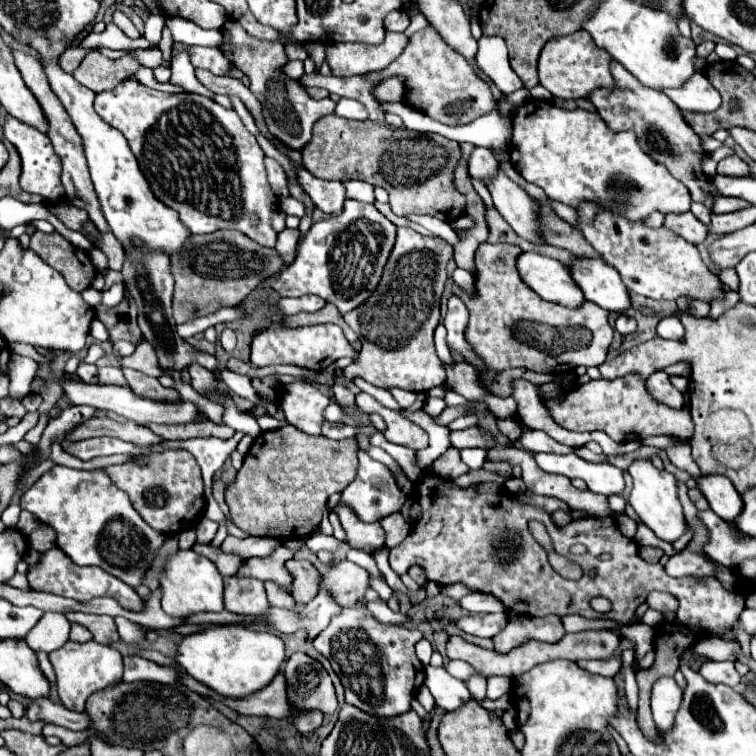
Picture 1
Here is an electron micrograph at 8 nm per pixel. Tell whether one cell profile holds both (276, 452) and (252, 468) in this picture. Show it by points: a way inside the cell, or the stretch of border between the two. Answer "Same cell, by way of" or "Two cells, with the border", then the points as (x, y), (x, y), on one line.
Same cell, by way of (264, 462)

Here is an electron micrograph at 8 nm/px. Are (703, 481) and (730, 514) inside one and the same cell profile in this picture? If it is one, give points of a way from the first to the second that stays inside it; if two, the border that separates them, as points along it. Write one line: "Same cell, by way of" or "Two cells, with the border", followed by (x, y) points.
Same cell, by way of (723, 500)

